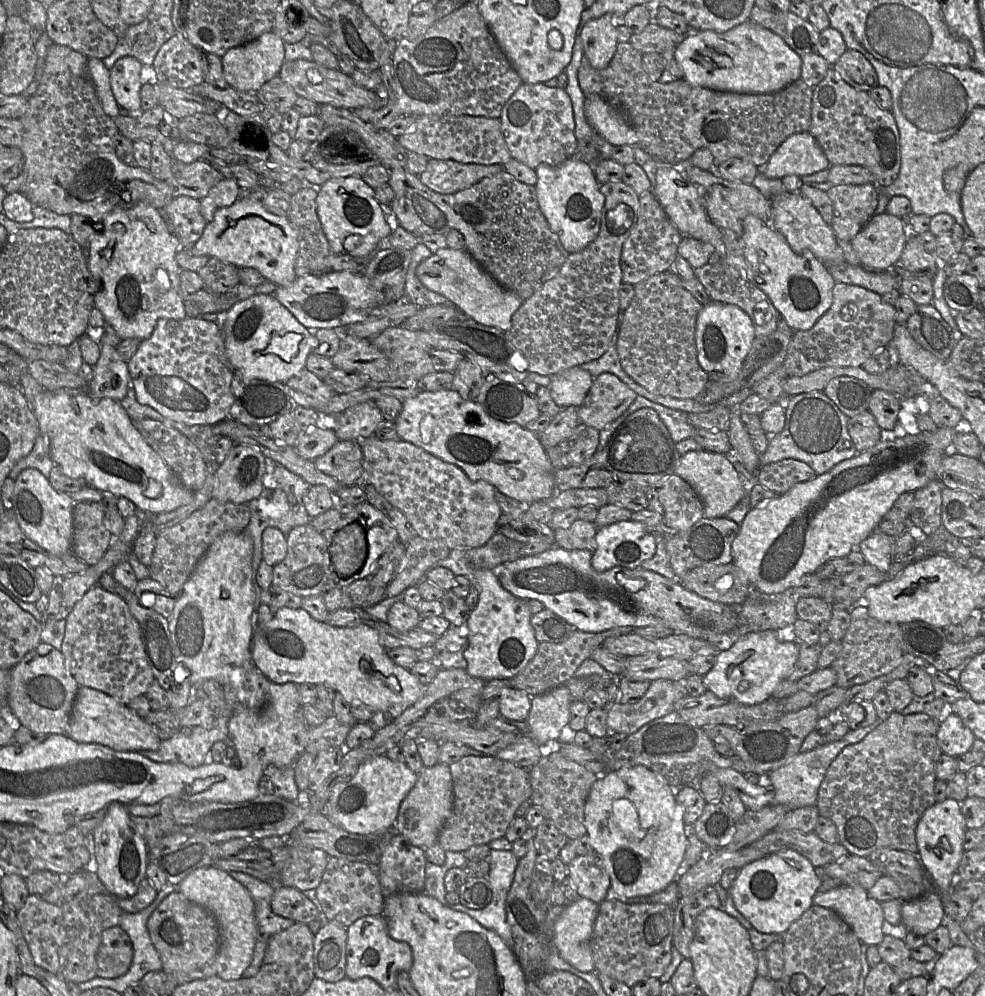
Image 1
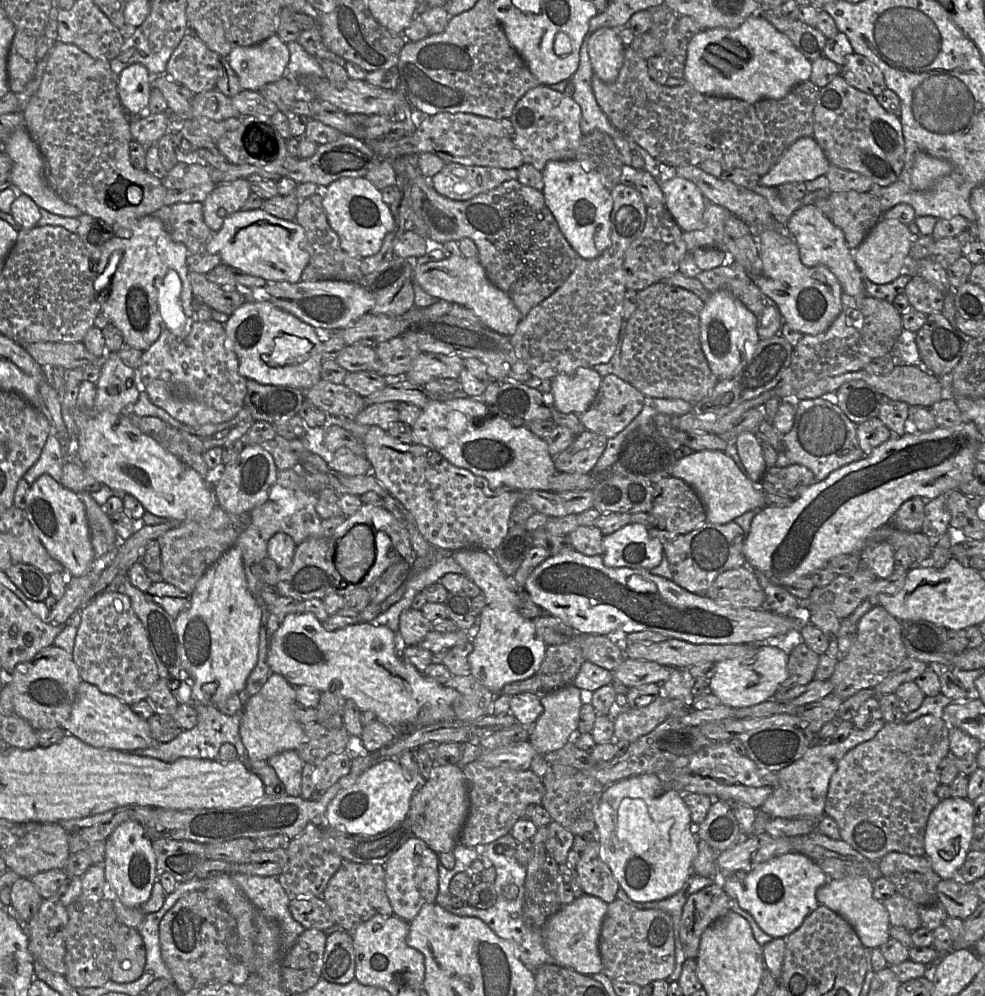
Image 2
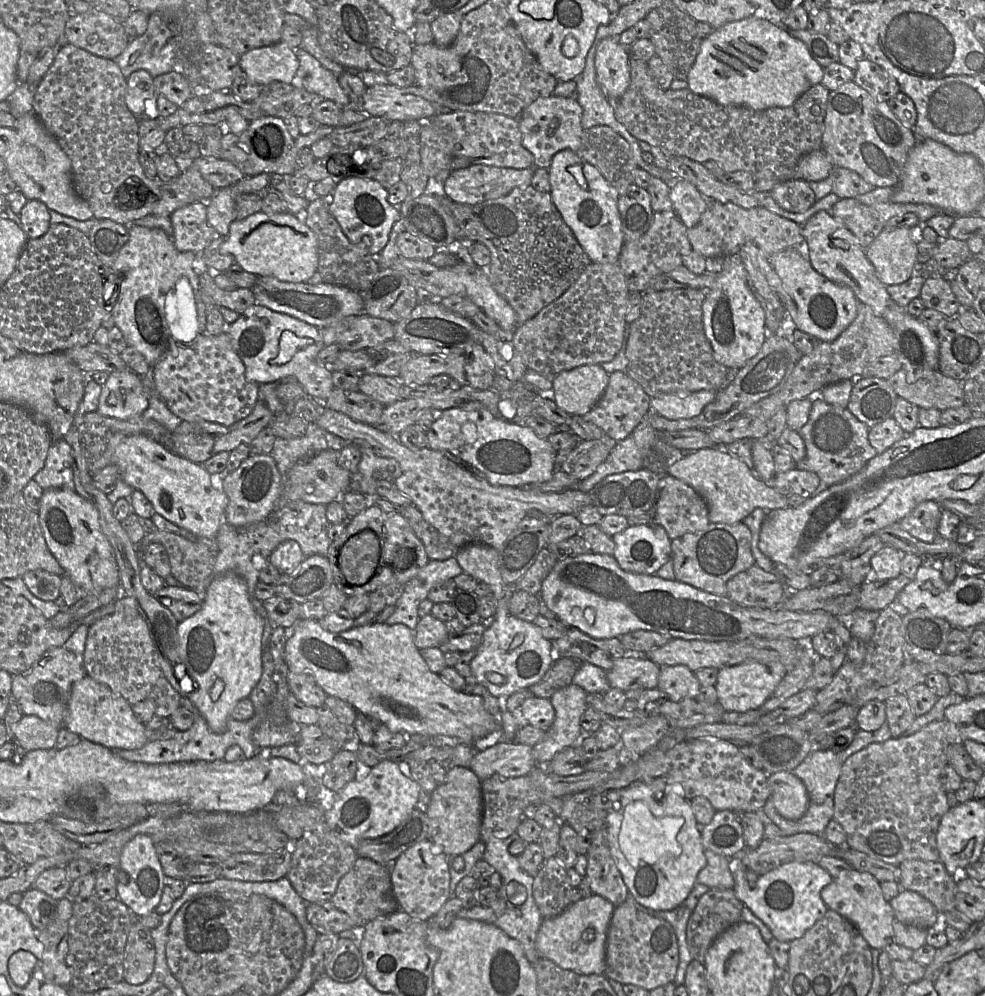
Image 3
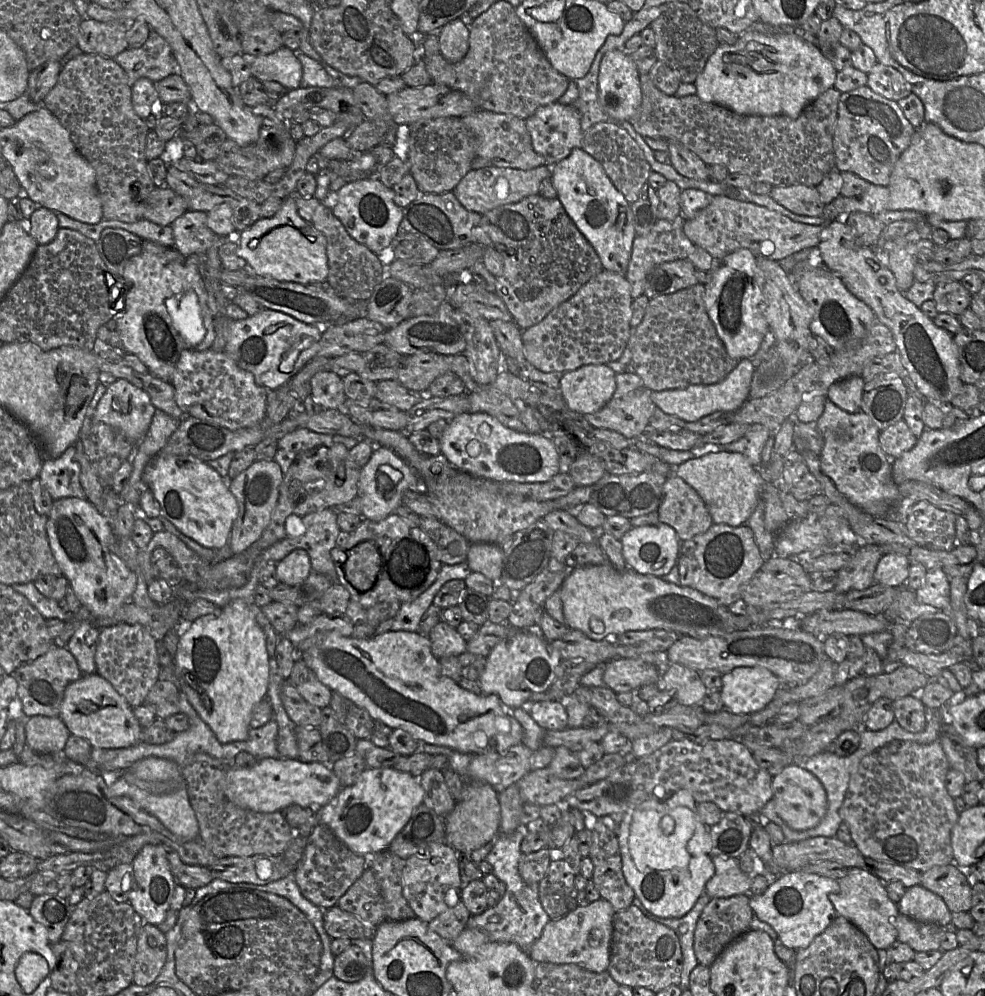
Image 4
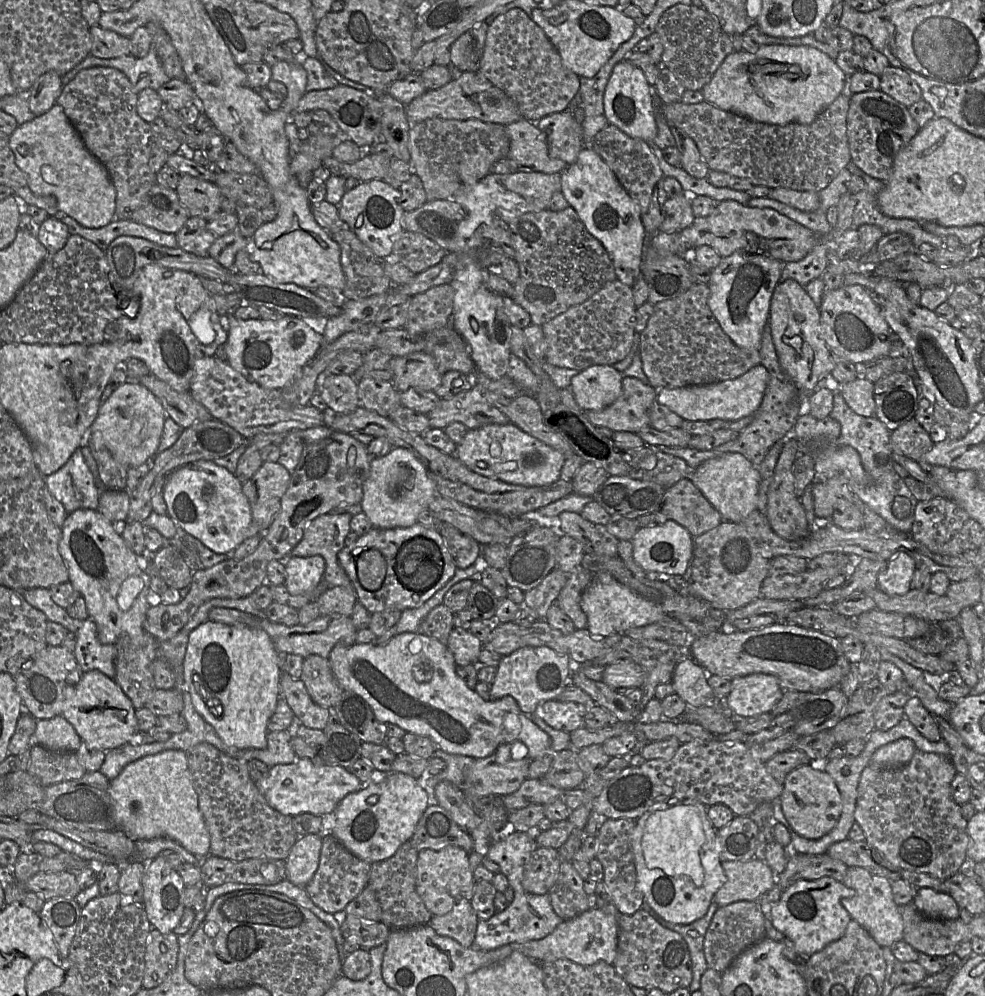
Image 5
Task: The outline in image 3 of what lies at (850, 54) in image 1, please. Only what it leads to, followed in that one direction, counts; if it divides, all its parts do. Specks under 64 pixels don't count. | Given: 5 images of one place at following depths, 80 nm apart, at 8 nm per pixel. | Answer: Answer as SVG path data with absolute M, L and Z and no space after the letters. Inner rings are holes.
M861 59L854 72L853 82L879 101L887 102L900 92L897 80L873 61Z

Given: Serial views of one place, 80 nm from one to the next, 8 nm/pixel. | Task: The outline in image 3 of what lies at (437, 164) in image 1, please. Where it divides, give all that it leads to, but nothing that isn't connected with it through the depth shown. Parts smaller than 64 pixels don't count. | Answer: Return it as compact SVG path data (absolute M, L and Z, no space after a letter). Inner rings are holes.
M484 164L452 170L442 183L450 200L467 205L497 199L517 187L531 185L534 168L514 169Z

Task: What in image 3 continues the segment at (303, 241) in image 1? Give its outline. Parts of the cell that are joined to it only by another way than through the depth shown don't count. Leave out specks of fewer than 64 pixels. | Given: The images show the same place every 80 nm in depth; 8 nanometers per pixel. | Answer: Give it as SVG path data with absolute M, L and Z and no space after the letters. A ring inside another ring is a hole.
M322 197L309 202L304 222L315 233L318 249L317 272L308 283L315 285L325 282L363 293L380 271L376 255L369 252L365 242L354 244L348 240Z

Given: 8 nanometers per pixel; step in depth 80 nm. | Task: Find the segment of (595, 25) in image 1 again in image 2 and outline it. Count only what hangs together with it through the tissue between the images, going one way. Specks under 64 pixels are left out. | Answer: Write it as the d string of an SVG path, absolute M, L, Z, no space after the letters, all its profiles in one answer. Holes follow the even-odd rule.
M609 27L599 28L588 36L587 45L594 74L604 82L614 82L625 55L625 45L618 31Z

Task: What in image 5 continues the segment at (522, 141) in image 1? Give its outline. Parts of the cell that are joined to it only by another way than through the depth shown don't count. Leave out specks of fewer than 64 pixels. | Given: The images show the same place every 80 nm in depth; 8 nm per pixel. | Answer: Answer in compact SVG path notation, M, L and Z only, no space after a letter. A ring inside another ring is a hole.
M569 111L553 113L533 123L545 134L551 157L567 165L576 161L584 148L583 129Z

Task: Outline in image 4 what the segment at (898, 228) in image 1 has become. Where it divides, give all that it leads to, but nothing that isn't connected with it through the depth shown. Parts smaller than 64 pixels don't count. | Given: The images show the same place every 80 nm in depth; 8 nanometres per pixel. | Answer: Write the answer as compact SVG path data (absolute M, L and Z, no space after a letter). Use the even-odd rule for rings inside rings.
M899 238L873 249L879 261L892 271L898 289L906 292L915 281L913 271L917 259L914 245L905 238Z

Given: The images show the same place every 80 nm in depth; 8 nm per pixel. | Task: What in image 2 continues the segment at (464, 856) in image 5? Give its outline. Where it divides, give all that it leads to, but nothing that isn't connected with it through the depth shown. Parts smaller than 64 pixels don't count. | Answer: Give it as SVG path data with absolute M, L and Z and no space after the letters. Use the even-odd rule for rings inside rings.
M417 837L408 839L383 865L386 893L393 909L393 915L410 922L423 905L436 903L439 890L438 853Z

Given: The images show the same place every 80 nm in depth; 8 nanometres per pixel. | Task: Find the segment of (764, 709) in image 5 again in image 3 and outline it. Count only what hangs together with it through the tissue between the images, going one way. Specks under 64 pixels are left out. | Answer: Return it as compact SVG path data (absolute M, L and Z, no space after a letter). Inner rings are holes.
M747 661L719 669L714 687L725 711L746 712L759 709L780 680L766 665Z

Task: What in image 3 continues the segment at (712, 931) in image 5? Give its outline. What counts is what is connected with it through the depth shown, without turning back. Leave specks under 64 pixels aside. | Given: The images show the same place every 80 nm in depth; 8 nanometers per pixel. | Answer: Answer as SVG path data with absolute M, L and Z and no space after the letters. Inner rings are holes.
M710 889L699 899L686 928L692 958L703 964L712 943L729 927L742 920L744 904L733 889Z

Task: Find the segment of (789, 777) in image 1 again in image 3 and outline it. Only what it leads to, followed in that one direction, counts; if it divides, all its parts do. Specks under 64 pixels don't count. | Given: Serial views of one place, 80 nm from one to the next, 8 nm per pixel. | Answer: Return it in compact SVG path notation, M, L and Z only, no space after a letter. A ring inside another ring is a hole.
M885 721L879 729L874 731L856 729L854 740L846 750L821 750L816 749L814 746L812 751L809 752L805 759L792 771L794 775L802 780L807 789L809 795L809 805L806 813L798 820L786 819L777 811L770 796L762 810L760 810L760 814L762 818L764 818L764 823L766 820L774 822L783 830L785 836L790 836L797 833L822 835L828 823L833 819L835 788L845 761L852 754L864 749L868 745L872 743L880 743L890 738L892 738L892 734L887 722Z

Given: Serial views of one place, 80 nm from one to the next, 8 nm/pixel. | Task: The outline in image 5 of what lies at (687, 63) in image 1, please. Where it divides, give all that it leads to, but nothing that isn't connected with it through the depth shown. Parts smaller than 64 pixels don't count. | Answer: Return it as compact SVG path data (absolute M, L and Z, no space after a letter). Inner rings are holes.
M768 44L760 45L754 53L734 51L729 54L701 92L705 102L756 122L774 125L810 124L841 93L847 91L846 81L847 75L835 60L814 47Z

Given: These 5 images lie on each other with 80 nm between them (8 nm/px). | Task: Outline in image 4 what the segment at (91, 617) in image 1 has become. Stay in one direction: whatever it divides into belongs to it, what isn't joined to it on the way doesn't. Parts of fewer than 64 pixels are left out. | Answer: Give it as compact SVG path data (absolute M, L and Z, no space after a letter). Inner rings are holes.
M120 623L100 629L95 664L96 673L108 680L132 708L144 704L161 672L157 641L139 624Z

